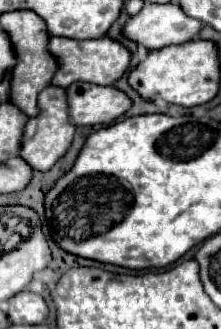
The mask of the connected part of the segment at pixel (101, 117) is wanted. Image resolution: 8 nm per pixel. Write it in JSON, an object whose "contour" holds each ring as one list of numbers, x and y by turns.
{"contour":[[73,83,65,89,65,93,69,105,69,121,75,127,111,125,117,117,131,109,131,99,115,87]]}

